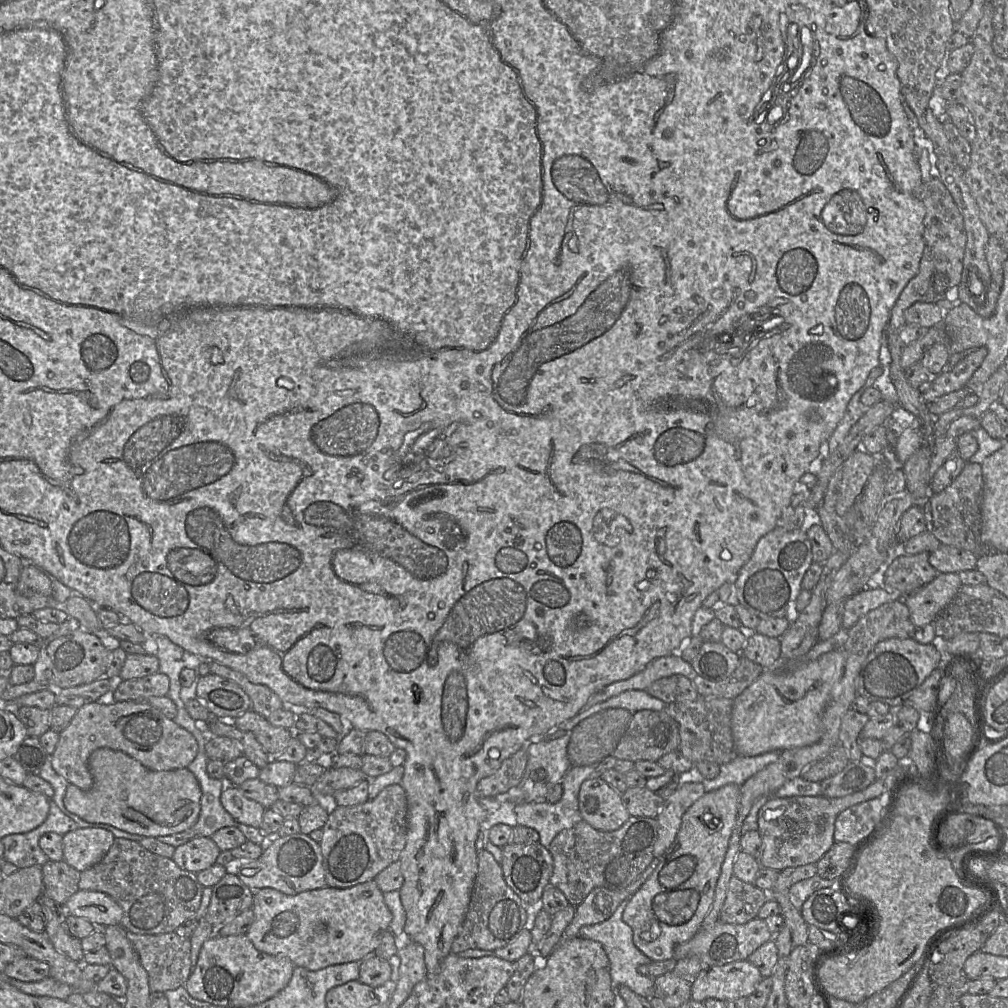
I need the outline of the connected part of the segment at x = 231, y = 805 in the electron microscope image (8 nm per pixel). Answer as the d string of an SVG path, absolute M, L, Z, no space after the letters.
M226 785L220 801L237 823L260 829L265 808L258 802L245 797L237 786Z

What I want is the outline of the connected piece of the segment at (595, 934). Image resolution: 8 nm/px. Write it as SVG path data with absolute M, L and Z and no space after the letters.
M625 901L610 918L601 923L583 926L579 930L579 936L601 944L610 962L611 982L615 989L625 985L638 995L651 998L655 996L654 982L656 977L646 977L639 974L637 967L645 963L650 964L653 961L644 955L633 943L633 931L622 919L624 906Z

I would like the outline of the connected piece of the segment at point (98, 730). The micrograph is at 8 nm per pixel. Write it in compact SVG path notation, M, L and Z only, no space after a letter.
M109 697L78 708L70 724L59 733L57 746L50 755L51 766L69 783L89 790L93 777L88 769L88 759L99 748L124 752L154 771L187 768L198 753L194 736L157 708L144 701L113 701Z

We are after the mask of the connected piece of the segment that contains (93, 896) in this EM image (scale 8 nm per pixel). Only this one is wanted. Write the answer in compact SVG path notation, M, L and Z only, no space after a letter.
M79 890L63 904L68 915L81 917L93 924L120 925L123 910L108 894L93 890Z

